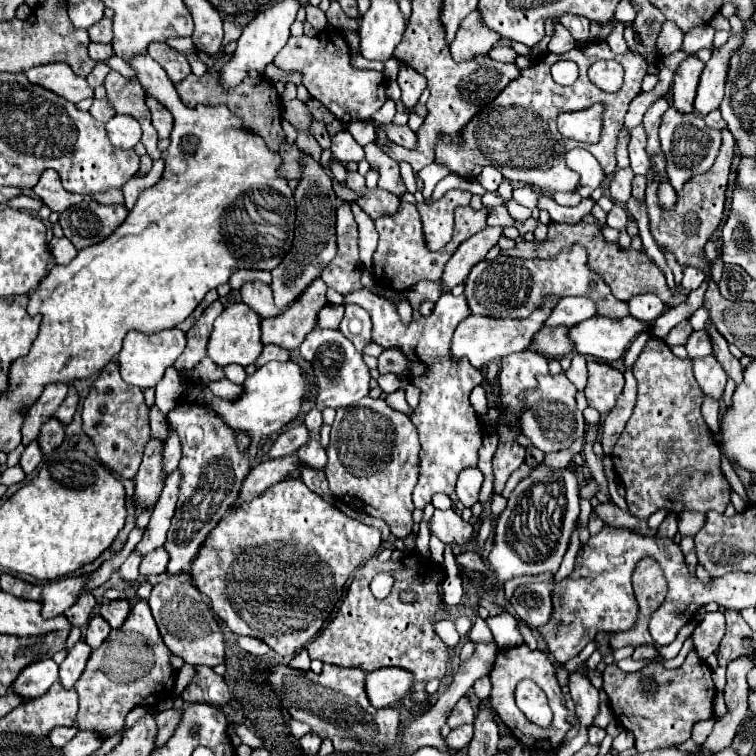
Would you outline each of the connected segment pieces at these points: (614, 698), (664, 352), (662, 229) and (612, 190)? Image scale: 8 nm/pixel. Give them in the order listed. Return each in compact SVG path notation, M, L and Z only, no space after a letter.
M693 647L679 669L665 669L661 663L647 663L635 673L625 673L617 665L607 665L603 671L603 689L609 695L617 721L635 735L637 751L653 751L683 743L691 737L697 721L713 717L715 685L711 669Z
M649 337L631 369L637 379L637 405L611 455L615 475L627 491L629 513L639 519L649 519L659 509L675 515L711 509L725 513L731 485L721 473L715 435L701 415L703 393L693 377L691 359L675 357L665 341Z
M721 129L723 143L719 149L719 155L709 169L709 173L703 173L699 177L693 177L687 181L687 185L677 193L677 205L675 209L667 215L661 211L657 203L657 177L665 173L665 161L663 155L655 157L655 163L651 163L651 169L647 173L647 209L651 217L651 233L655 241L659 243L661 249L669 249L675 253L677 263L683 267L695 267L695 269L709 269L709 261L705 259L705 243L711 239L713 231L719 227L721 217L723 217L723 205L725 205L725 189L727 189L727 179L731 171L731 161L735 153L735 139L729 129Z
M617 169L617 171L615 171L613 181L611 181L611 185L609 185L609 195L611 195L617 203L625 205L625 203L629 201L633 177L635 177L635 175L633 175L631 169Z

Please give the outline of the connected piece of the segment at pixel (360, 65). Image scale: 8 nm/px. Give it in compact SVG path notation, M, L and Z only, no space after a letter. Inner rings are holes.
M351 50L350 62L356 69L374 69L379 72L384 71L384 64L377 61L365 59L360 53Z

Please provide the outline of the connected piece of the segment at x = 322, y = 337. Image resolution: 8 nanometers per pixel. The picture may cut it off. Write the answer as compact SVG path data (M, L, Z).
M313 329L299 347L305 361L311 363L315 385L317 385L317 409L323 411L325 407L341 409L355 405L369 393L369 367L365 365L363 357L357 353L353 343L337 329Z

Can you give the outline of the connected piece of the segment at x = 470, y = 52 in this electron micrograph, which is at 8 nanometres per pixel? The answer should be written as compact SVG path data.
M475 11L463 19L453 43L449 45L451 57L455 61L471 61L479 55L487 55L497 41L499 35L491 33L491 29L483 29L483 25L479 25L479 11Z

